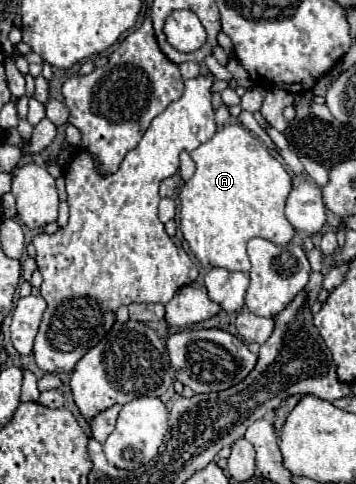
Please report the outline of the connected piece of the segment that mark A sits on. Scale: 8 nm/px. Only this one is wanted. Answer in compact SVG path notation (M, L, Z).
M224 125L216 135L194 149L192 159L196 161L194 177L180 189L180 229L188 241L190 253L204 265L224 267L228 271L250 271L250 259L246 255L246 243L252 237L262 237L274 245L286 245L292 241L296 229L284 215L284 203L292 189L292 177L284 165L242 125Z

